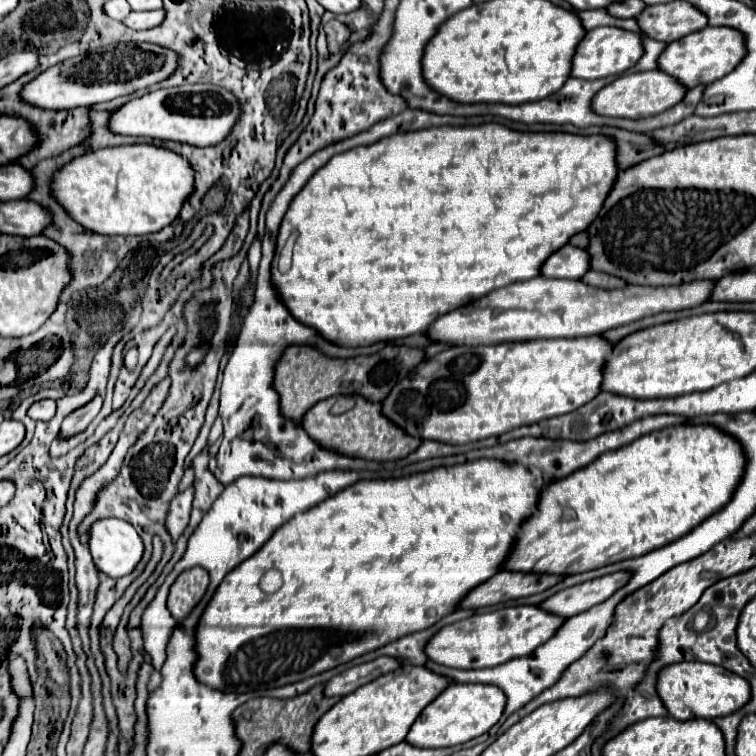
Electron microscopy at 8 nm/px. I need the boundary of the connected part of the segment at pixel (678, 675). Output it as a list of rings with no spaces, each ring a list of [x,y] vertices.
[[[682,661],[660,669],[656,691],[658,697],[664,701],[668,713],[680,721],[730,715],[750,701],[750,685],[742,677],[734,675],[732,671],[726,671],[724,667],[700,661]]]

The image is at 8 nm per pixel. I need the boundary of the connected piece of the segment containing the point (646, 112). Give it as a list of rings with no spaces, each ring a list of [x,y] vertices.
[[[654,69],[644,73],[628,73],[612,83],[608,83],[604,89],[596,93],[596,99],[592,99],[592,111],[606,117],[626,117],[626,119],[640,119],[658,115],[670,107],[674,107],[678,101],[682,101],[686,93],[686,87],[682,87],[676,79],[670,75]]]

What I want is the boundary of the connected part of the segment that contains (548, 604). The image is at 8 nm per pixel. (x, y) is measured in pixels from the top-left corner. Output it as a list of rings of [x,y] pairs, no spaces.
[[[620,571],[620,573],[604,575],[598,579],[562,589],[556,595],[542,601],[540,609],[548,609],[548,613],[560,613],[564,619],[574,617],[576,613],[582,613],[582,611],[606,601],[616,589],[626,585],[628,577],[630,575],[626,571]]]

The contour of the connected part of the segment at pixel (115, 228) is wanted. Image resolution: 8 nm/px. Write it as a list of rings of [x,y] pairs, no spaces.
[[[118,145],[88,151],[54,171],[52,197],[84,229],[100,235],[148,235],[170,225],[194,189],[188,161],[154,145]]]

